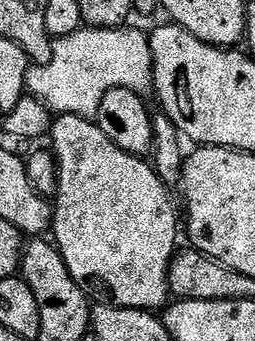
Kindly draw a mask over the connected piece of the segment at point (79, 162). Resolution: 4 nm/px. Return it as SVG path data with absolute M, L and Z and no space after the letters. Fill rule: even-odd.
M74 114L54 117L52 138L51 151L57 161L57 192L51 238L67 264L67 272L71 272L75 284L94 299L105 299L128 310L164 311L171 301L169 266L179 249L179 210L169 199L170 187L145 158L136 158L116 146L107 132L97 127L96 121Z

